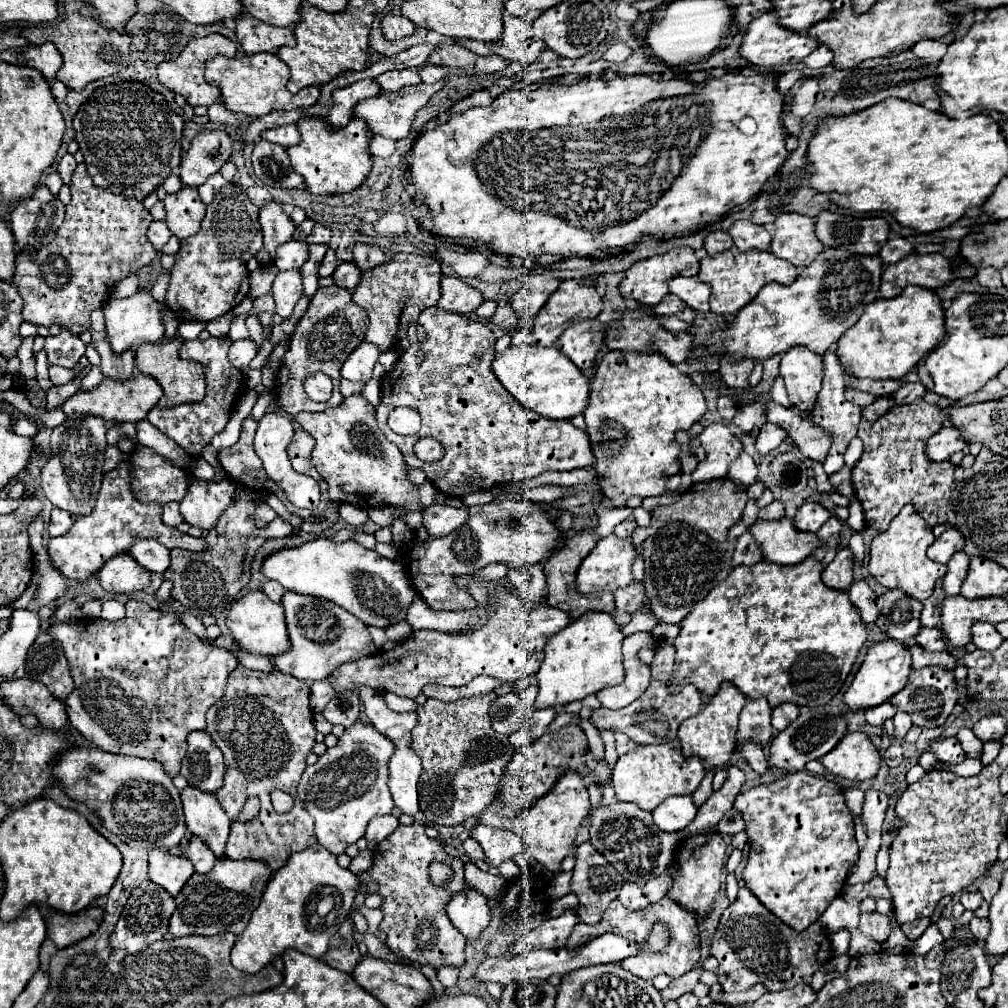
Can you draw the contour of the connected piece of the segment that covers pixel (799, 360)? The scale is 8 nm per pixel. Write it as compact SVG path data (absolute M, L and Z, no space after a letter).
M789 348L781 354L779 374L785 380L791 404L799 410L813 410L823 380L821 356L807 348Z

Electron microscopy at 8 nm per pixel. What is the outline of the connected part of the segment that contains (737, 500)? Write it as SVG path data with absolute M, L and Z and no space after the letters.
M729 478L693 484L683 496L651 512L651 524L637 528L631 536L635 550L645 560L645 590L653 614L661 622L681 622L707 592L727 578L731 572L731 554L735 542L727 540L727 530L743 516L747 502L745 486L737 486Z

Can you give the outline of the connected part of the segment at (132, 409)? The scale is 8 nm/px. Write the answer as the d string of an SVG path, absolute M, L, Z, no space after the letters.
M137 372L129 380L105 380L103 378L99 386L91 390L79 390L61 408L67 418L81 418L85 414L93 414L93 416L101 416L105 422L139 422L147 418L149 410L159 402L161 396L163 396L163 390L157 384L157 380L153 380L153 376L145 376Z

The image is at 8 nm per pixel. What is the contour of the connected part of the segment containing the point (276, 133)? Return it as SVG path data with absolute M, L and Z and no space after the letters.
M283 124L283 126L277 126L277 128L271 128L271 130L261 132L261 138L289 148L289 146L299 144L301 134L299 134L299 130L297 130L295 124Z

